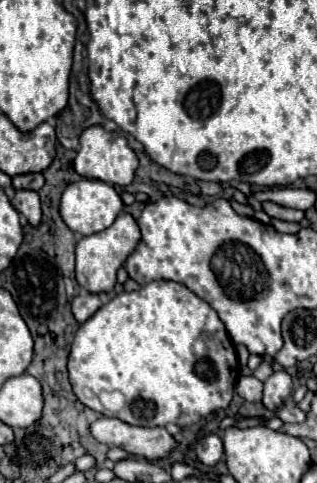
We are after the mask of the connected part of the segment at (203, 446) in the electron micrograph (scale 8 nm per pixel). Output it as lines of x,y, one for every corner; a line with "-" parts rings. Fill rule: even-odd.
211,433
211,435
205,435
197,445
195,445
195,453
197,453
197,459
207,465
207,467
213,467
221,457
223,457
223,443
219,439
219,435

